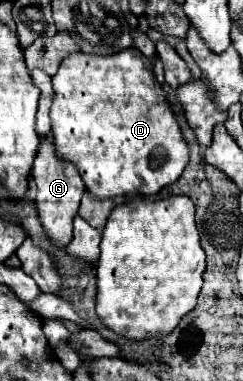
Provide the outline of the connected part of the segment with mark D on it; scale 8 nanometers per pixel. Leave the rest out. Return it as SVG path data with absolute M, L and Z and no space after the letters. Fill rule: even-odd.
M136 47L108 59L78 51L70 53L52 77L56 97L50 119L58 157L78 167L86 189L98 199L124 193L158 193L162 187L174 183L190 161L188 143L182 137L172 105L168 101L146 101L146 93L158 87L146 63ZM140 85L150 87L144 89ZM134 93L138 95L136 101L142 103L130 101Z

